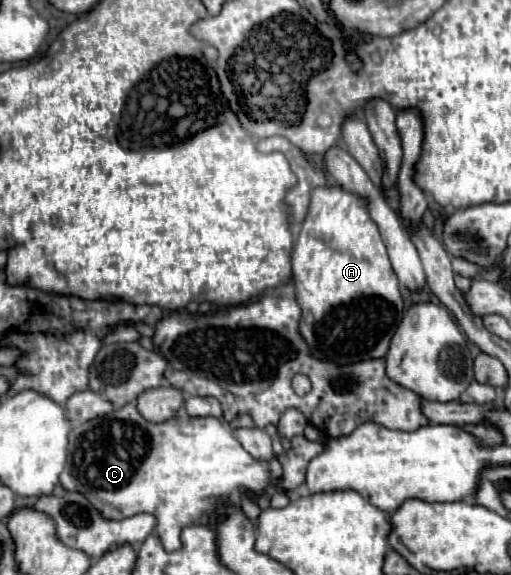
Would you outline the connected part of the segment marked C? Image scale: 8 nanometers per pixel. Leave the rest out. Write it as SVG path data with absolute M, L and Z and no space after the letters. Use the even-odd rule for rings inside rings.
M134 404L124 406L120 410L114 410L114 414L106 414L102 418L94 418L84 424L76 424L70 434L70 466L64 468L60 480L62 486L70 492L82 492L104 518L122 520L140 512L150 512L158 518L156 534L166 546L166 550L180 550L180 532L182 528L196 522L208 508L214 508L220 500L228 500L232 492L248 492L248 494L264 494L270 486L276 490L282 490L286 494L294 492L298 486L306 482L306 466L308 462L318 456L324 450L324 440L310 442L302 434L292 438L292 446L288 452L276 456L282 464L282 476L272 478L270 476L270 464L266 460L252 458L242 444L232 436L230 428L218 420L218 418L190 418L190 416L178 416L162 424L148 422L142 418L138 408Z

